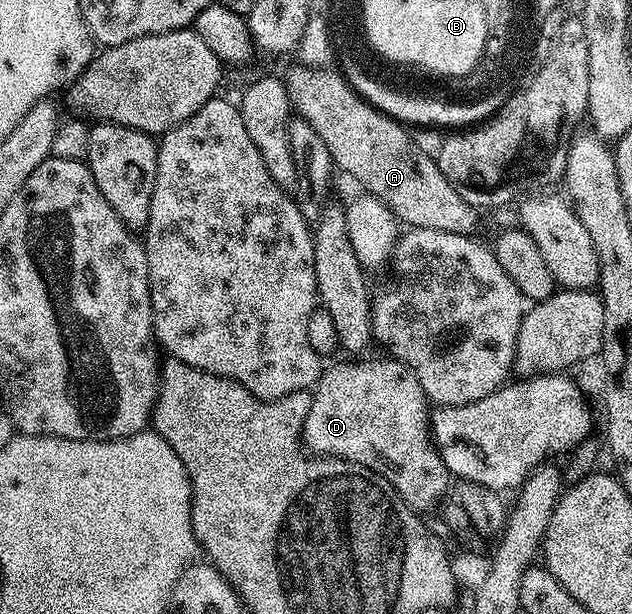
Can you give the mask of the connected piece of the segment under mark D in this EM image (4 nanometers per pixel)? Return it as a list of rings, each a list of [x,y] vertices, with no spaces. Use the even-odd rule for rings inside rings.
[[[343,359],[340,365],[328,364],[323,372],[319,374],[319,381],[313,386],[311,393],[311,406],[309,407],[309,415],[303,417],[303,432],[301,434],[301,441],[304,446],[312,454],[322,455],[324,457],[340,457],[346,461],[359,463],[364,470],[381,475],[385,479],[389,479],[389,483],[393,483],[393,487],[401,495],[401,499],[405,499],[405,503],[410,509],[415,510],[420,515],[427,515],[427,512],[438,506],[444,500],[443,496],[448,496],[449,490],[453,485],[453,478],[451,472],[445,467],[445,463],[441,459],[439,449],[435,446],[431,435],[431,414],[432,410],[429,408],[429,402],[425,391],[421,387],[421,383],[417,379],[417,375],[413,375],[413,371],[407,365],[402,365],[400,361],[394,359],[386,359],[387,361],[363,361],[367,359]]]

